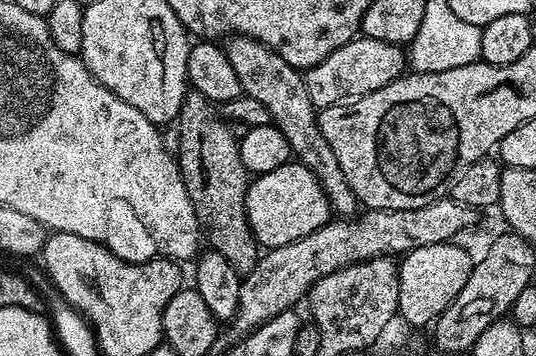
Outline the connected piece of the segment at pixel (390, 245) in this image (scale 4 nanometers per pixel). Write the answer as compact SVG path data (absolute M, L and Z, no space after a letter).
M443 198L412 210L375 208L363 211L357 218L331 219L329 224L320 226L312 234L296 242L288 242L288 246L263 251L258 257L258 265L242 276L240 306L236 306L232 321L233 335L238 338L247 336L249 332L264 326L264 322L276 318L276 314L291 311L295 307L294 303L298 299L301 301L318 279L350 264L453 241L457 232L473 226L474 216L475 209L451 198Z

